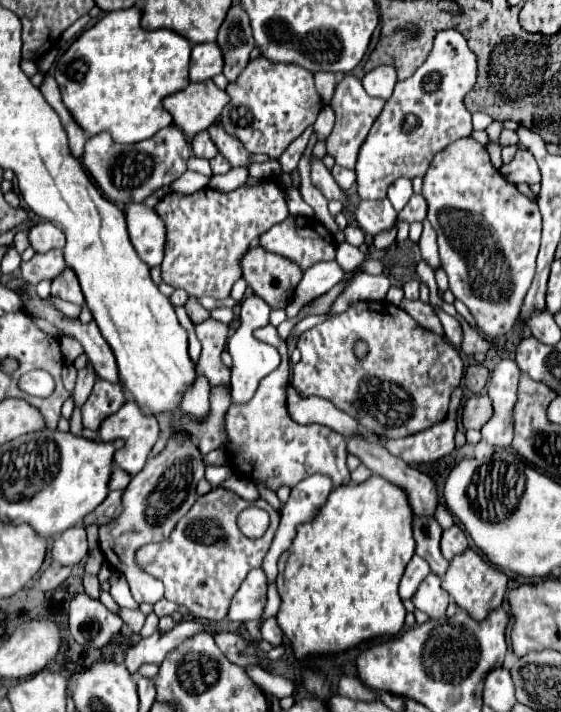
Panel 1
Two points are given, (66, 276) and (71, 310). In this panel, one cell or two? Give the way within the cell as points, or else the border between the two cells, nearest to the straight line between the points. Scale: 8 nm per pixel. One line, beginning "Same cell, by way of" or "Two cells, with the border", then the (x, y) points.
Two cells, with the border (51, 295), (53, 297), (62, 299), (63, 301), (67, 301), (69, 303), (82, 306)

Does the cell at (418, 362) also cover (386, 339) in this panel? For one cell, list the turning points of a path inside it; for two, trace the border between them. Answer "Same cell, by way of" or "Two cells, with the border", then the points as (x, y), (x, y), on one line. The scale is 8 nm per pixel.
Same cell, by way of (400, 352)

